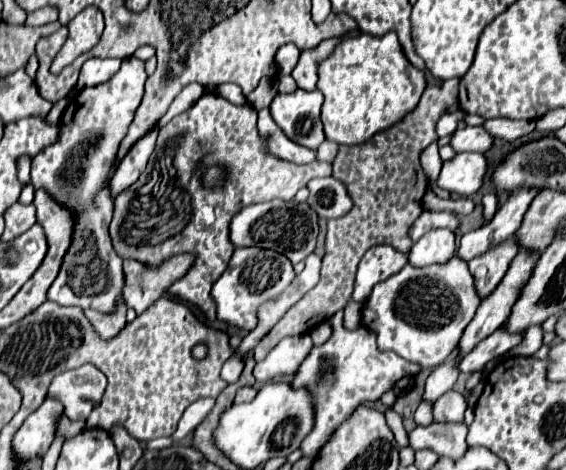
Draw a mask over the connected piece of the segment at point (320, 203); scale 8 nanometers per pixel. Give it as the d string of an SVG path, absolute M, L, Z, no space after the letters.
M333 176L315 178L309 188L307 204L321 216L321 218L341 218L351 210L351 198L343 184Z

